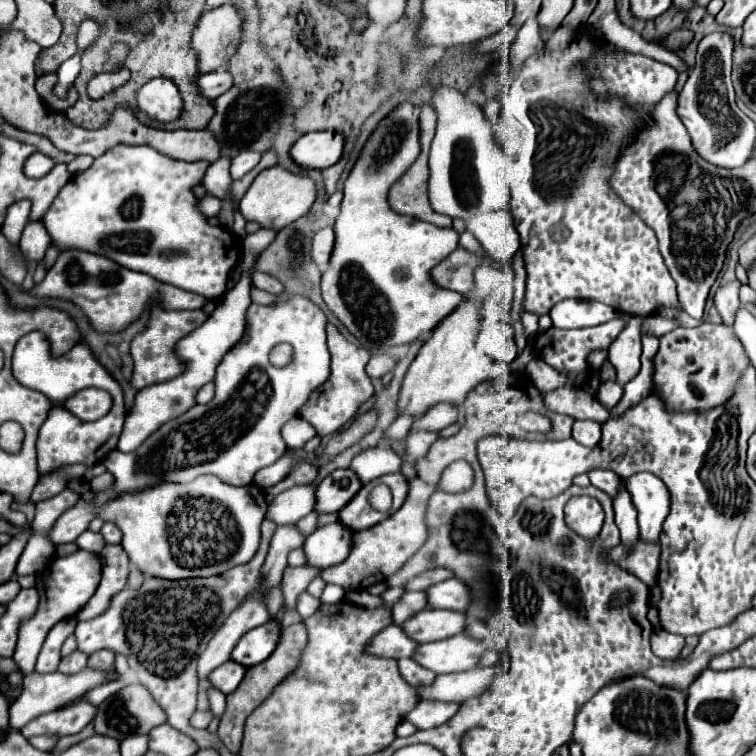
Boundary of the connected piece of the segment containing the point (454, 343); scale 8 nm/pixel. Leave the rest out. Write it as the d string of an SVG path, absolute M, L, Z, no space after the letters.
M465 295L461 307L453 311L443 323L439 323L435 333L425 341L425 349L417 353L417 363L411 363L407 379L403 379L403 387L399 393L397 417L399 415L421 417L439 403L451 403L461 411L463 401L473 387L507 373L509 367L505 363L499 363L475 351L477 323L479 323L479 303L475 297Z

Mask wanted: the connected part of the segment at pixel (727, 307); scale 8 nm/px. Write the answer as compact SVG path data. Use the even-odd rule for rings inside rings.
M737 279L721 285L713 297L715 301L715 309L719 311L719 315L723 317L723 323L727 327L733 327L733 321L735 321L735 311L739 311L743 305L739 301L739 287L741 283Z

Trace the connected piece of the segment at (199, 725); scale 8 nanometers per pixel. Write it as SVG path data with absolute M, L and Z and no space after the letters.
M195 711L195 715L191 715L191 727L195 729L207 729L207 725L211 723L213 713L211 711Z

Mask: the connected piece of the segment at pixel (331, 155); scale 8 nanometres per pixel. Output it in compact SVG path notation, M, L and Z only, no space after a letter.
M313 131L301 135L289 155L305 169L327 169L339 161L343 151L343 137L333 131Z

